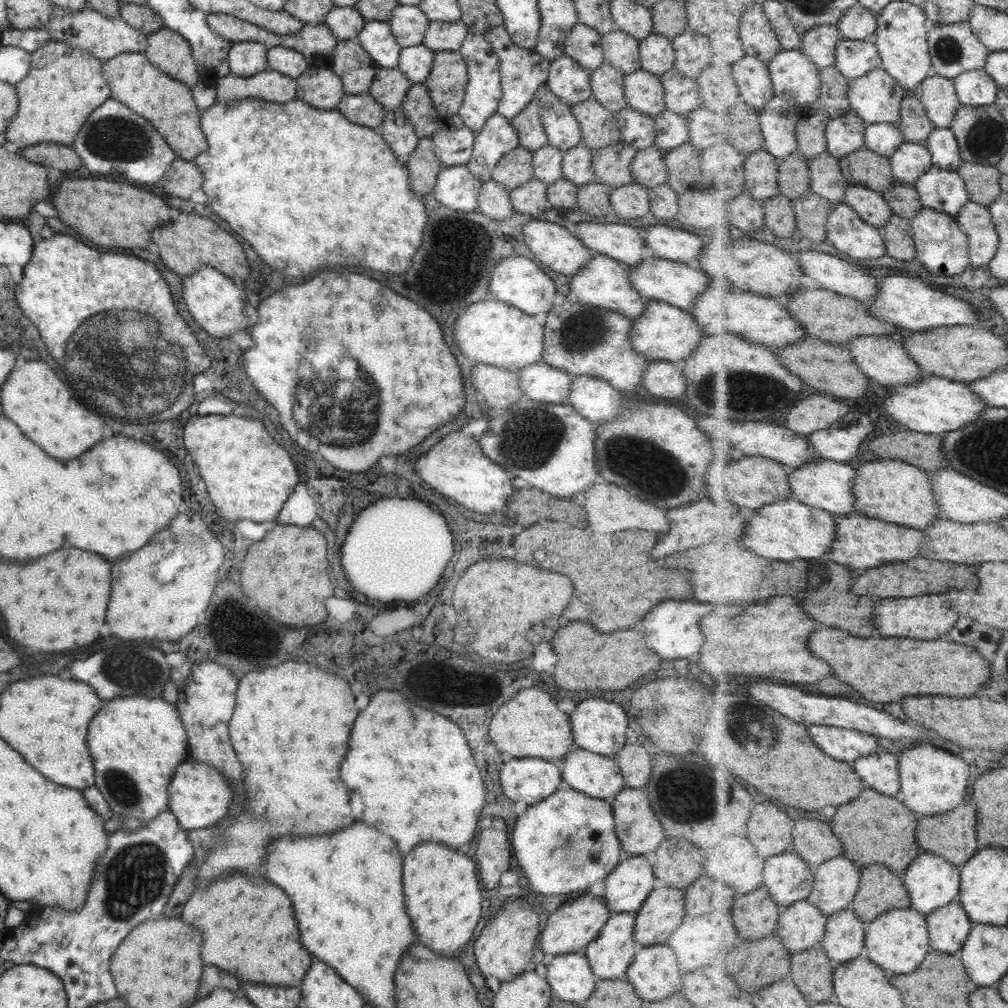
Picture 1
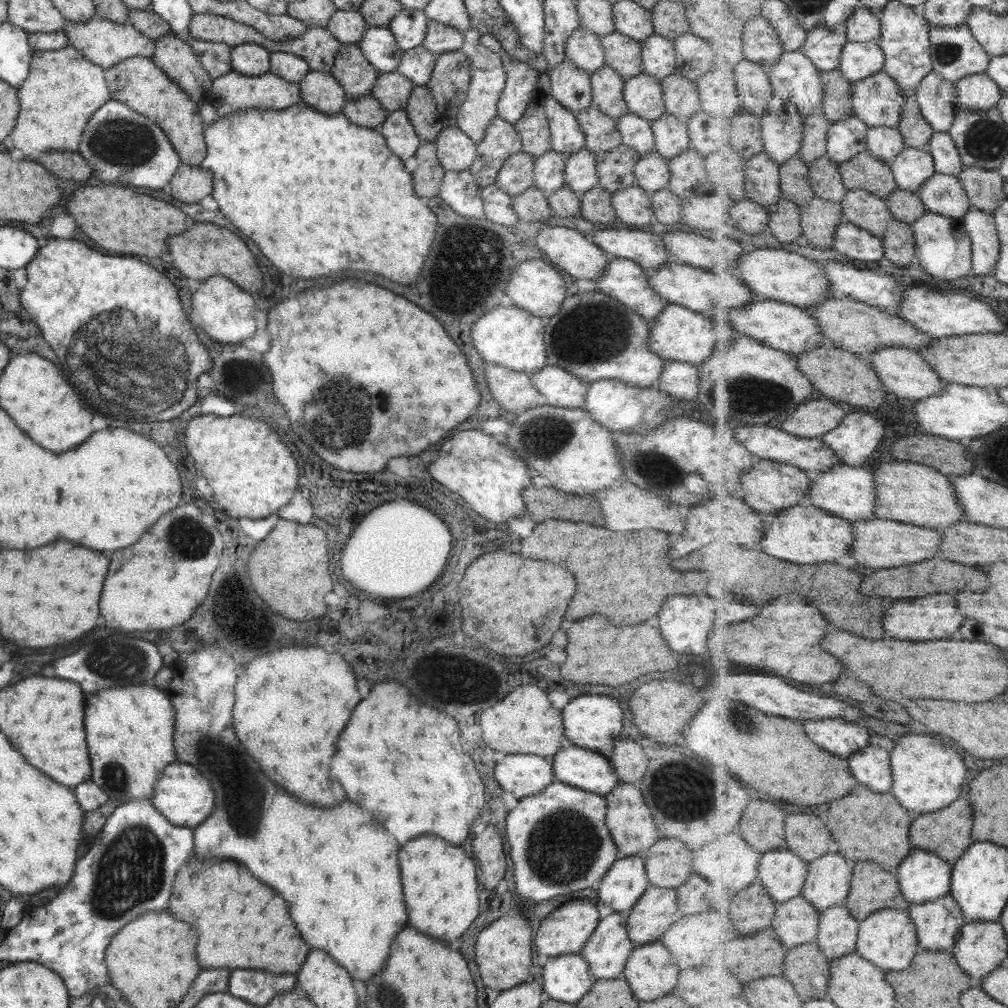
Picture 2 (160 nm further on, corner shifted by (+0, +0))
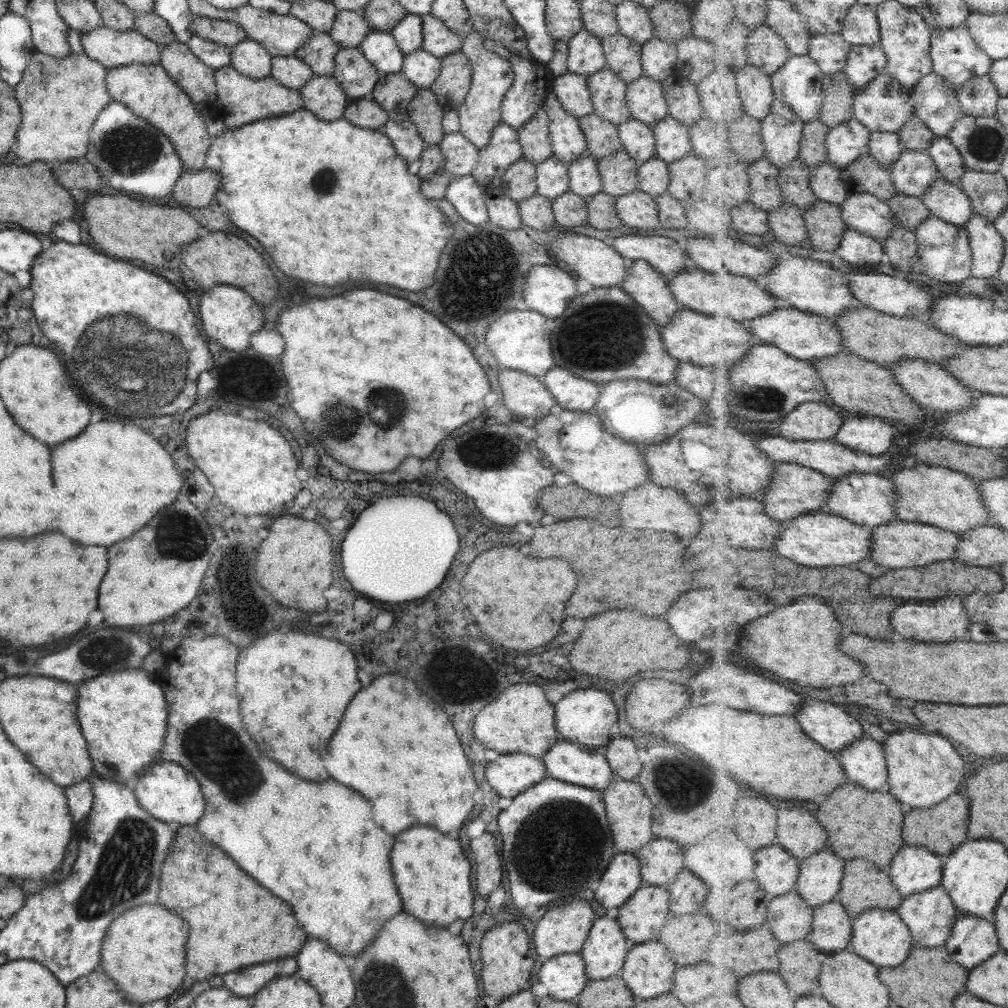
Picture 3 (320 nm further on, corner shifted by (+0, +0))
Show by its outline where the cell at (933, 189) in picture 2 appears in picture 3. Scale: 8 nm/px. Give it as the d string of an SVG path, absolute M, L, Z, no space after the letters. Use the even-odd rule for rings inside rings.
M941 176L922 196L922 201L930 208L931 216L959 226L965 226L975 214L970 196L959 183L951 183Z

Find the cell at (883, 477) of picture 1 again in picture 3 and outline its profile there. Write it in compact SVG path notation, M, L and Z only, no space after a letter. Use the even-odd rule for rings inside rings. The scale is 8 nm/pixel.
M921 464L899 468L891 480L898 490L896 507L901 520L935 525L958 535L991 524L991 515L984 504L978 482L962 472L943 466Z

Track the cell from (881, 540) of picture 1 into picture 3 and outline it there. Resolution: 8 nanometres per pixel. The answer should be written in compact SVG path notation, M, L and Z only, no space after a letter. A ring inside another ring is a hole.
M899 518L895 522L882 524L872 529L870 535L874 544L870 559L873 558L873 562L885 567L886 570L913 568L933 564L936 561L955 559L957 546L962 542L962 537L956 532Z

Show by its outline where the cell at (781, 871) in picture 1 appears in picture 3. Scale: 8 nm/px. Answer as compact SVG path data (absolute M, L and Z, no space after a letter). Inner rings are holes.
M780 844L755 852L757 880L771 897L796 890L801 869L801 860Z

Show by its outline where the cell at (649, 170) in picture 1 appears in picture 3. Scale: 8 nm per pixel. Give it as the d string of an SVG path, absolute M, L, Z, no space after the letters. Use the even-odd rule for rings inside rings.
M654 157L638 164L636 190L656 197L666 191L669 182L667 163Z

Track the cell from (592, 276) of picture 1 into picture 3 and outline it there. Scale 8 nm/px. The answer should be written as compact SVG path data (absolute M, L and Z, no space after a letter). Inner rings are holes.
M635 260L628 264L625 281L616 286L643 308L643 312L655 321L659 328L663 327L675 312L682 308L681 304L674 300L667 279L654 271L647 262Z

